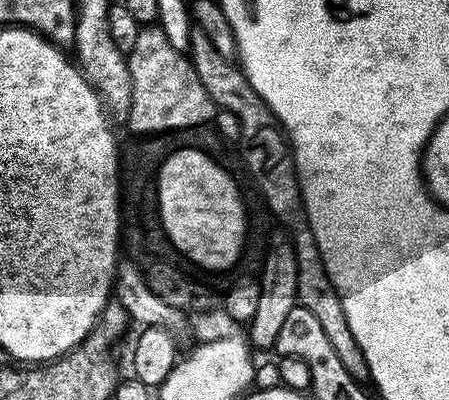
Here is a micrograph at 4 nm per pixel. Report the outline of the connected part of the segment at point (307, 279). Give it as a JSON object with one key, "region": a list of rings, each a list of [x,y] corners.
{"region":[[[193,26],[190,33],[190,45],[186,52],[194,65],[194,73],[198,73],[198,81],[206,85],[206,93],[216,103],[217,108],[234,113],[240,122],[240,155],[244,158],[244,167],[250,178],[256,182],[264,203],[285,223],[292,236],[294,253],[298,259],[298,293],[297,304],[310,313],[322,325],[326,337],[330,337],[330,345],[334,345],[334,353],[342,360],[342,365],[357,381],[369,378],[366,357],[362,357],[362,349],[358,349],[358,341],[354,341],[354,333],[350,333],[350,321],[346,321],[346,313],[342,309],[340,295],[336,286],[330,281],[328,270],[324,264],[322,253],[316,244],[312,228],[308,225],[306,212],[302,206],[300,176],[296,174],[294,148],[280,123],[280,118],[272,112],[270,105],[262,101],[260,94],[250,85],[243,70],[233,60],[222,57],[218,53],[214,41],[206,37],[200,27]]]}

